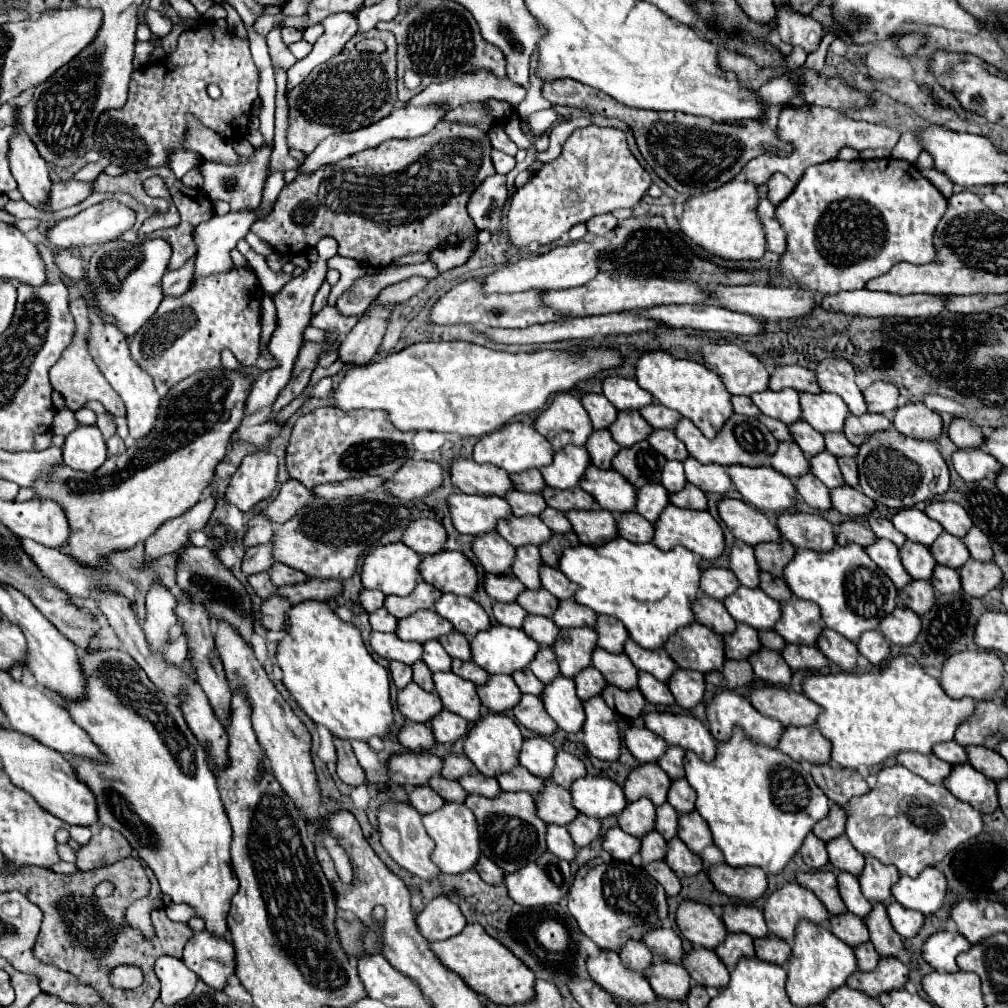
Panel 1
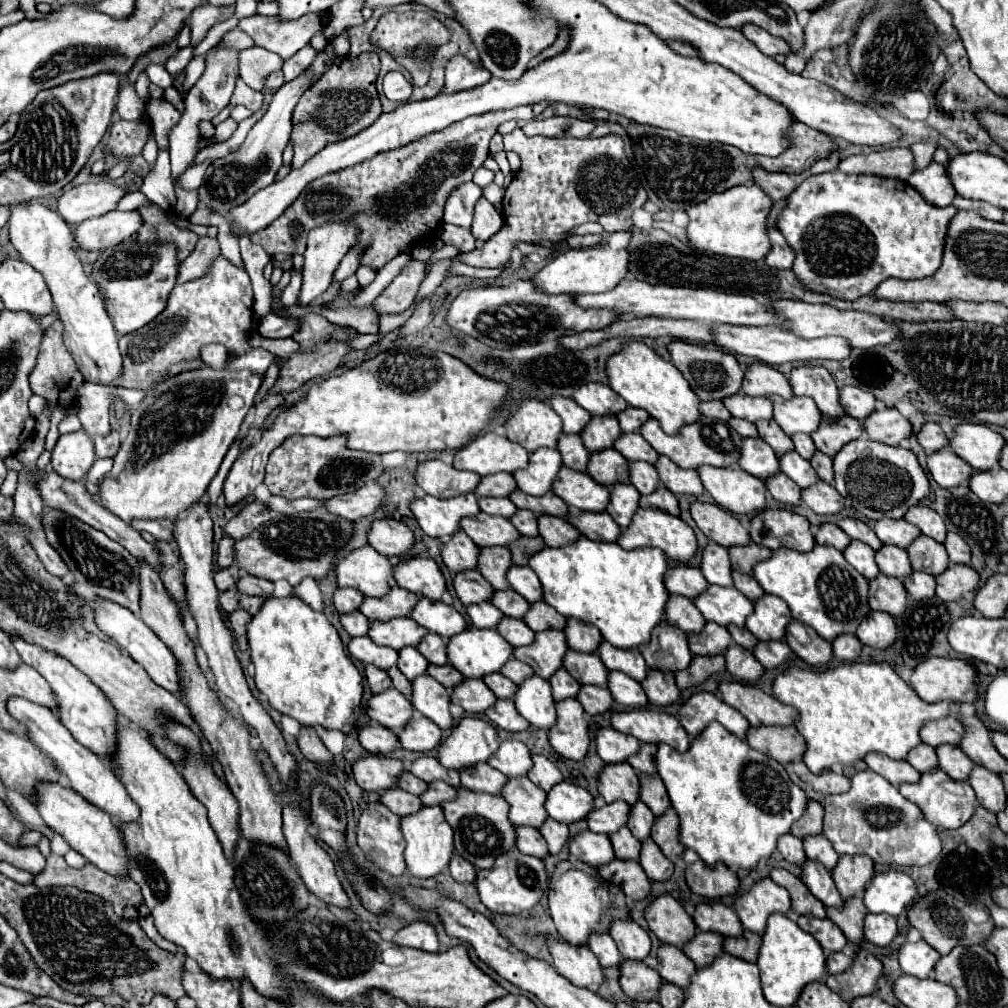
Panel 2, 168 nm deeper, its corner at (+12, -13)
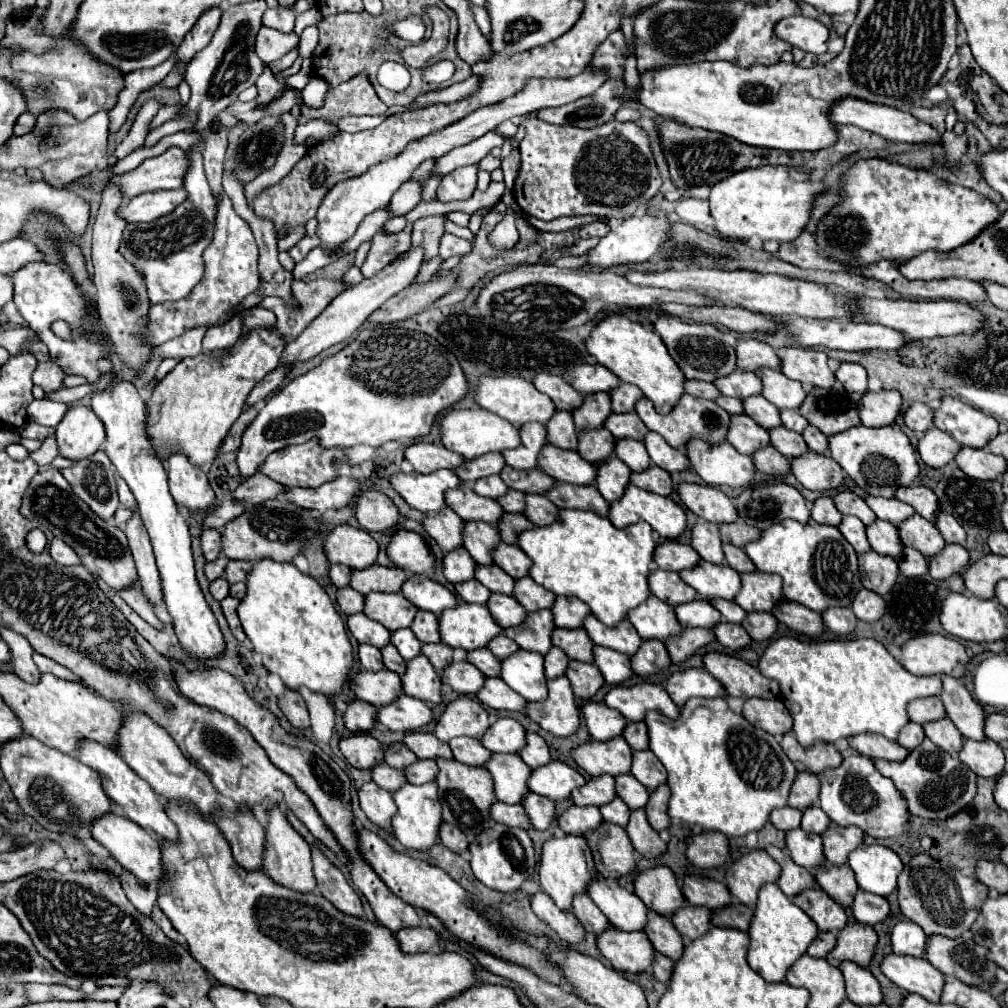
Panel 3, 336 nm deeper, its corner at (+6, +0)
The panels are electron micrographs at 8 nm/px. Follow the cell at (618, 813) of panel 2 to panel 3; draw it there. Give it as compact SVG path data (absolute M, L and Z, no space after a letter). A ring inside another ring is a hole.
M601 776L601 778L591 778L589 784L583 788L577 788L573 792L573 802L577 806L605 806L617 796L615 792L615 778L613 776Z

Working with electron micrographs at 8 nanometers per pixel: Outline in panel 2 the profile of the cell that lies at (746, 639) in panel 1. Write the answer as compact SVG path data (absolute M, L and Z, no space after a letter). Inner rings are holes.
M711 621L705 623L701 633L691 633L687 637L693 655L719 655L731 643L731 635L727 633L727 629L721 629L721 625L713 625Z

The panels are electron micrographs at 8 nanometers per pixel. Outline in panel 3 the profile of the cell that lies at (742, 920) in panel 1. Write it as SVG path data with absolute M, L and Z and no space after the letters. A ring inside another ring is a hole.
M687 876L683 894L691 906L705 906L709 910L719 910L731 904L731 894L725 884L701 876Z

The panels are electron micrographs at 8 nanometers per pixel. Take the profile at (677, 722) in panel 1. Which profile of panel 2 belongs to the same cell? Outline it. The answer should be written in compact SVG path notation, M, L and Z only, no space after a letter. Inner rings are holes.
M631 709L623 713L611 713L611 725L627 735L637 737L643 743L667 743L677 751L687 751L691 737L679 725L679 721L659 709Z

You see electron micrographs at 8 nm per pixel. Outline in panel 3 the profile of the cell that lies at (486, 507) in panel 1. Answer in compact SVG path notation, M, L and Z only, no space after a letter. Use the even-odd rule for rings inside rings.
M453 470L431 472L431 474L395 474L391 478L395 492L399 492L411 508L431 516L445 508L445 492L459 488L461 480Z

